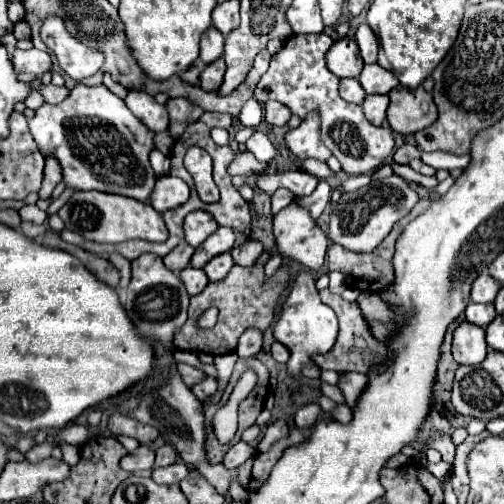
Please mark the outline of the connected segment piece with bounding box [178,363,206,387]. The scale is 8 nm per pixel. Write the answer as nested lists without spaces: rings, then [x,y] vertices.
[[[178,363],[178,371],[180,371],[180,375],[182,375],[182,379],[188,387],[192,387],[194,383],[198,383],[200,379],[206,377],[204,371],[200,371],[196,367],[190,367],[190,365],[184,365],[184,363]]]

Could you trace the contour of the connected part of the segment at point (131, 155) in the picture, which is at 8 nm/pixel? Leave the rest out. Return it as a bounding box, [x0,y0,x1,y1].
[28,83,156,201]

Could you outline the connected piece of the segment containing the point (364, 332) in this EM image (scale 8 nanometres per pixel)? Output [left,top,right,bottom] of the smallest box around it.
[312,289,386,373]

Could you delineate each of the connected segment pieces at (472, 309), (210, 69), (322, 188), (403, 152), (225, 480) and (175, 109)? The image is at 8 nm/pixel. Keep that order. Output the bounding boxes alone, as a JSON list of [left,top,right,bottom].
[[464,303,496,327],[200,59,226,91],[298,181,332,219],[394,143,420,163],[196,461,236,495],[166,97,204,139]]

